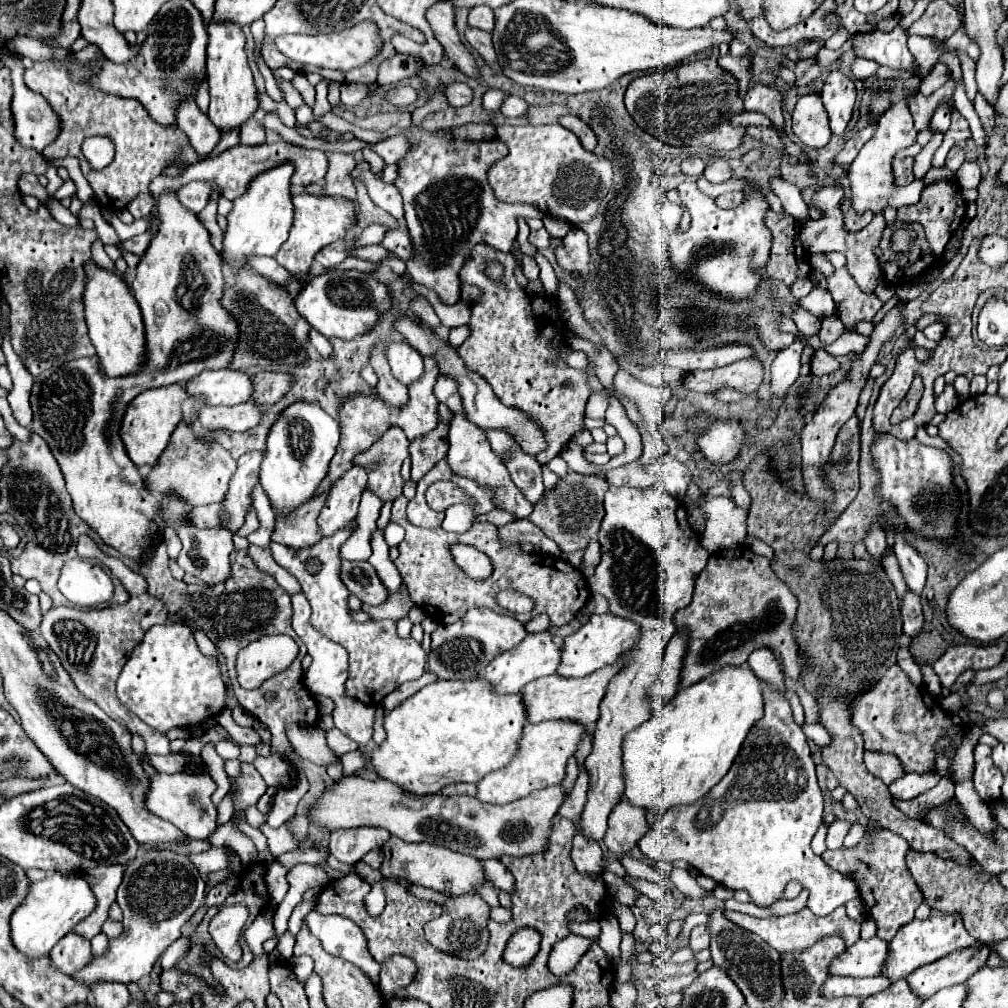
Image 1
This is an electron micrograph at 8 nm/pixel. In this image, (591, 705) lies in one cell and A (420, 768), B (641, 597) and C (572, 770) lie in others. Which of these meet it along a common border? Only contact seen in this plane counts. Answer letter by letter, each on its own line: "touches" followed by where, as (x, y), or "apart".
A: touches (525, 704)
B: touches (606, 691)
C: apart

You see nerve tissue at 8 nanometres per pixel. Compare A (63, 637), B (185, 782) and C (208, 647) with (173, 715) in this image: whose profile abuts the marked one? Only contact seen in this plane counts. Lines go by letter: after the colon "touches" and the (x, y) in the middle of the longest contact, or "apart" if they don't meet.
A: touches (128, 708)
B: apart
C: touches (200, 650)

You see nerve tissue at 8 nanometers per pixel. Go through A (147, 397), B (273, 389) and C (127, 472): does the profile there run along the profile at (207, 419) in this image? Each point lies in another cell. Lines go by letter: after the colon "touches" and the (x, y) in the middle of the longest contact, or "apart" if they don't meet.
A: apart
B: touches (258, 402)
C: apart

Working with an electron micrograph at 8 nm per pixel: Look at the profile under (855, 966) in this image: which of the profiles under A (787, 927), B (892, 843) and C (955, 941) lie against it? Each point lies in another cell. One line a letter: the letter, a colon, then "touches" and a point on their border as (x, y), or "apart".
A: touches (854, 943)
B: touches (881, 938)
C: touches (886, 958)

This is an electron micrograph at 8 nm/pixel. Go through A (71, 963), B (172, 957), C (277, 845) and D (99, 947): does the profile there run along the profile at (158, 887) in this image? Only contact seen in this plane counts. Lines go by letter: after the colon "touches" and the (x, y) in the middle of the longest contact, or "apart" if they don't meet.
A: touches (83, 967)
B: touches (170, 945)
C: apart
D: touches (106, 952)

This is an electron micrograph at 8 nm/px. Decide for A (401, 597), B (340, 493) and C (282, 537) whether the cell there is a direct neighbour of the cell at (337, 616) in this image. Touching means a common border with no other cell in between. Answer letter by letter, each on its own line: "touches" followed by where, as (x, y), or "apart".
A: touches (383, 619)
B: touches (338, 529)
C: touches (296, 547)

